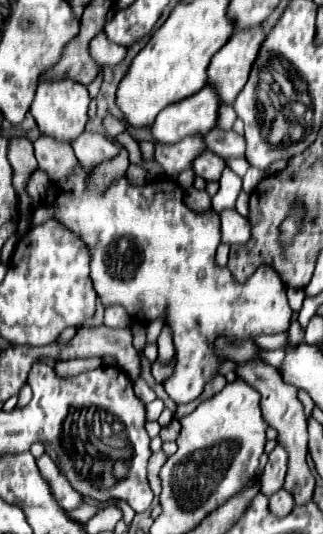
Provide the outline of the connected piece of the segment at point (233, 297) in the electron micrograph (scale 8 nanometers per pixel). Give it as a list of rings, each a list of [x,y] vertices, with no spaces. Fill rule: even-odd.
[[[76,165],[76,169],[64,179],[56,181],[48,187],[44,205],[54,209],[54,219],[62,223],[68,231],[78,235],[90,253],[90,279],[98,299],[104,307],[122,305],[128,315],[136,321],[148,323],[158,315],[166,313],[166,325],[172,327],[174,347],[176,347],[176,371],[164,381],[164,389],[176,405],[184,405],[194,401],[204,385],[216,375],[220,357],[212,353],[212,343],[218,335],[242,337],[250,339],[262,333],[284,333],[290,325],[292,309],[286,299],[286,287],[270,271],[270,267],[258,267],[258,271],[244,283],[234,283],[234,277],[228,269],[220,269],[214,263],[216,247],[220,245],[220,219],[212,209],[198,215],[184,205],[182,189],[170,179],[152,179],[142,187],[130,185],[126,175],[120,181],[112,181],[112,185],[104,193],[96,193],[86,189],[84,175],[90,175],[92,169]]]

